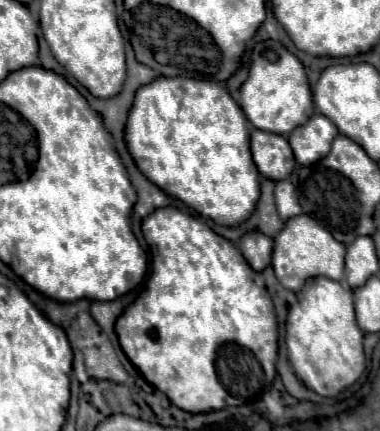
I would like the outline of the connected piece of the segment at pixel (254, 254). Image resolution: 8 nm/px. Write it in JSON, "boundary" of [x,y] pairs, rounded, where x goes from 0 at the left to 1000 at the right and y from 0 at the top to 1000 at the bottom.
{"boundary":[[[650,541],[634,550],[629,559],[629,582],[639,587],[639,596],[650,601],[650,610],[671,624],[671,629],[692,629],[708,610],[713,610],[713,573],[718,573],[718,555],[692,545],[692,541]]]}

